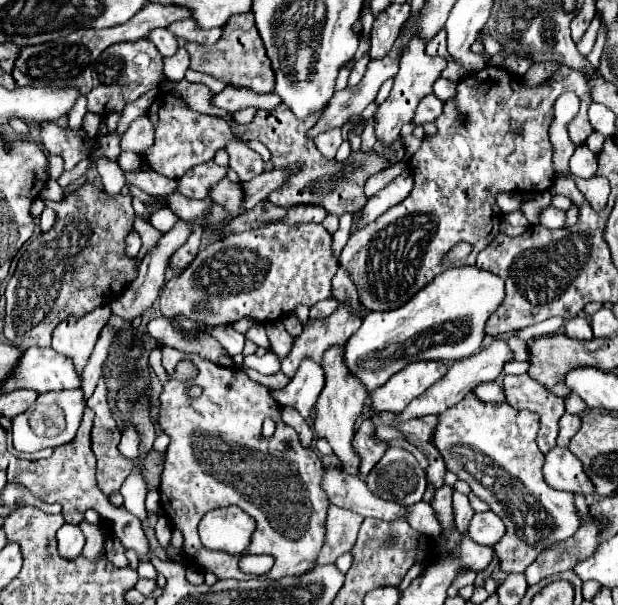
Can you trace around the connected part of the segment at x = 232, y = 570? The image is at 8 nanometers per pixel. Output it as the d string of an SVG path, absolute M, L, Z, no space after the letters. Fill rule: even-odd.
M191 354L189 360L197 364L199 376L187 384L173 378L167 380L159 396L157 416L161 430L171 440L163 482L159 486L161 506L171 526L179 528L185 536L185 556L201 570L217 574L221 580L253 578L239 570L239 556L215 556L215 552L205 550L197 532L201 516L213 510L207 506L211 488L243 488L243 510L255 520L255 532L247 554L275 556L275 566L267 572L269 580L301 576L315 566L315 556L325 540L329 500L319 484L323 476L321 458L315 450L301 448L299 436L295 450L297 432L283 424L279 406L263 384L251 380L243 370L213 364L199 354ZM193 384L203 388L199 398L187 396ZM267 416L277 422L277 432L271 438L261 436L261 424ZM185 496L189 496L189 506L185 504ZM191 498L195 498L193 504Z

